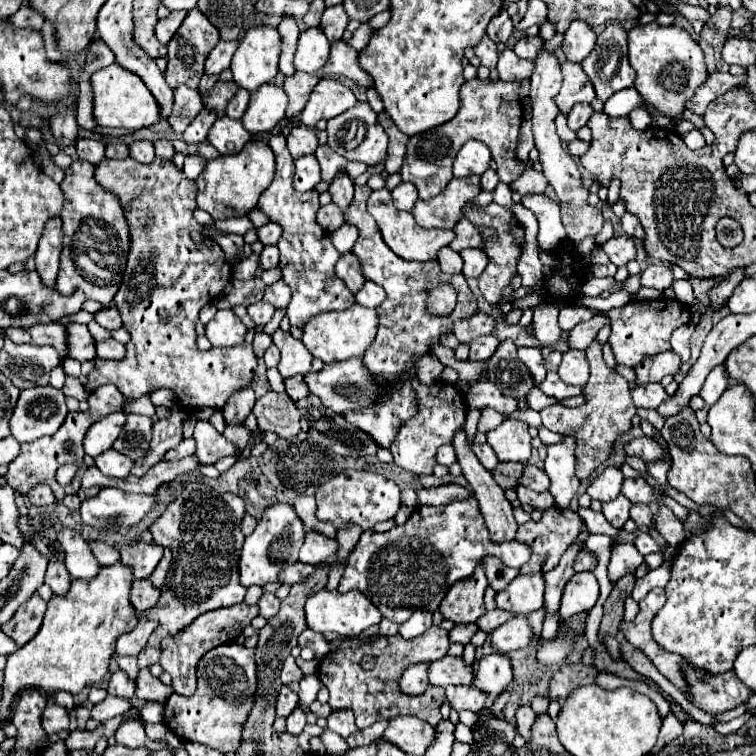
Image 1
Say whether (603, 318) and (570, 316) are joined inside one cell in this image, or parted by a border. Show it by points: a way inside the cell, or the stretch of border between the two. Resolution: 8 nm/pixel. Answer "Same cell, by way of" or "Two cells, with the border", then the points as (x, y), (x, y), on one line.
Two cells, with the border (566, 336), (571, 332), (571, 329), (573, 329), (573, 327), (576, 327), (579, 323), (589, 321), (589, 319), (592, 319), (594, 317), (595, 312)

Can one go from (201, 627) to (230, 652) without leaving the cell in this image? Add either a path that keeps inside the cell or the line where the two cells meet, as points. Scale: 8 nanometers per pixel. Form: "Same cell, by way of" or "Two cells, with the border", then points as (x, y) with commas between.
Two cells, with the border (175, 694), (193, 695), (196, 691), (196, 668), (201, 657), (207, 651), (219, 645), (235, 642)

